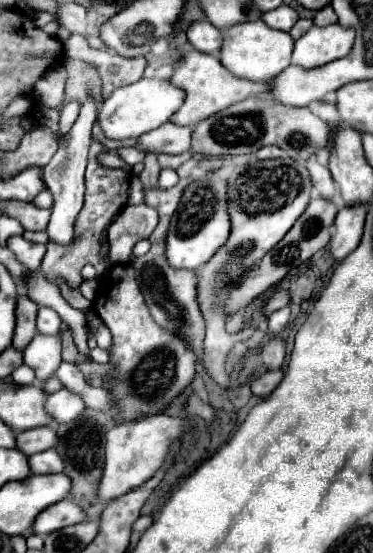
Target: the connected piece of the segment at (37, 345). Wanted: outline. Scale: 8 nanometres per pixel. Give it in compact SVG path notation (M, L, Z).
M34 335L34 339L24 349L24 363L36 371L38 381L46 381L54 375L60 359L60 335Z

